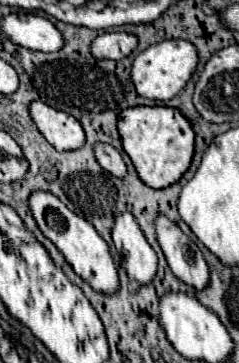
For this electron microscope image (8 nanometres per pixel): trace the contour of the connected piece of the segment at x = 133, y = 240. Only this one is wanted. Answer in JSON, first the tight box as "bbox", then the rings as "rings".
{"bbox":[112,212,156,284],"rings":[[[124,212],[116,218],[112,240],[128,278],[136,280],[138,284],[150,284],[156,274],[156,254],[130,212]]]}

